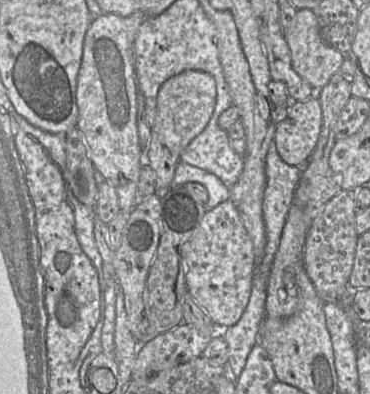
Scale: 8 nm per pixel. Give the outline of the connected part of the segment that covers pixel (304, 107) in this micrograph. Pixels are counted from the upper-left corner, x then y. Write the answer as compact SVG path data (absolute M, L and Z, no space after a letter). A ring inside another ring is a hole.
M317 96L306 101L291 101L286 118L277 123L273 144L281 159L290 166L304 166L313 153L322 127L322 110Z

